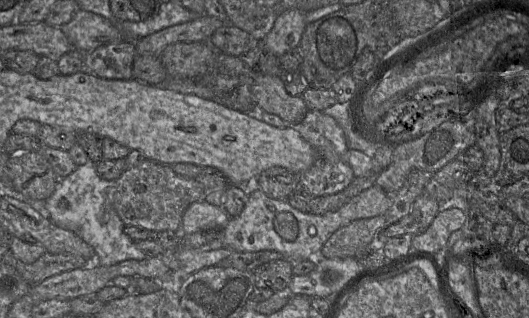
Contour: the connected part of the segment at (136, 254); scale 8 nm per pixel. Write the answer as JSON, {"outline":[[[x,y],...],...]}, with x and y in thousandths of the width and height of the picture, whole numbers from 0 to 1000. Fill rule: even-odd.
{"outline":[[[166,506],[161,519],[146,522],[129,553],[112,563],[102,604],[85,632],[95,692],[110,714],[142,733],[174,774],[183,802],[181,830],[191,836],[278,811],[276,799],[259,780],[259,758],[251,758],[234,730],[236,704],[216,657],[219,588],[221,563],[206,569],[189,560],[181,513]],[[115,629],[129,635],[123,660],[112,651]]]}

